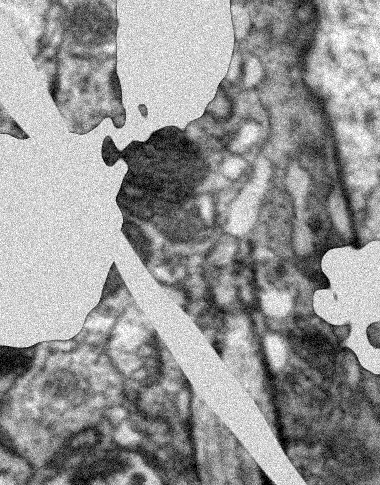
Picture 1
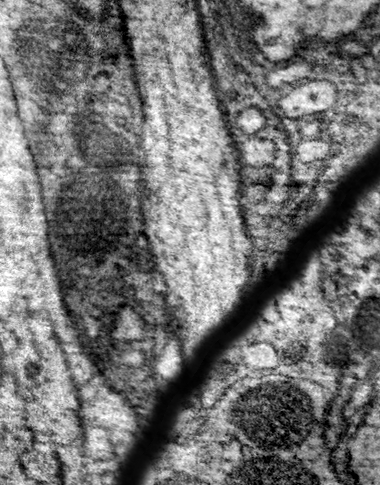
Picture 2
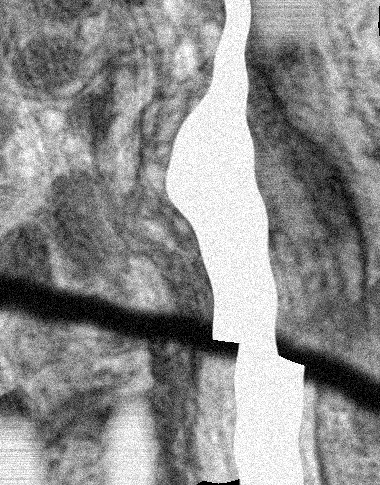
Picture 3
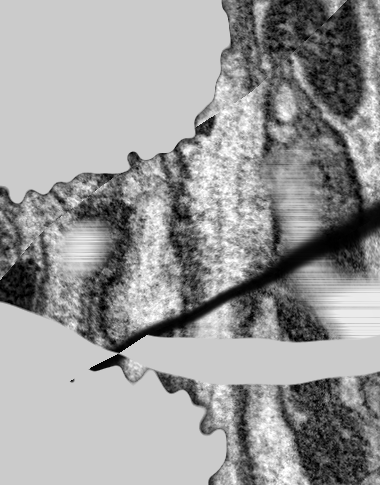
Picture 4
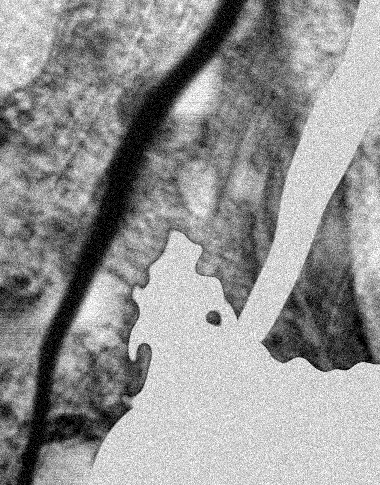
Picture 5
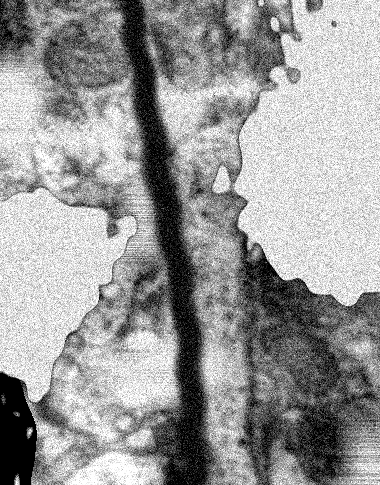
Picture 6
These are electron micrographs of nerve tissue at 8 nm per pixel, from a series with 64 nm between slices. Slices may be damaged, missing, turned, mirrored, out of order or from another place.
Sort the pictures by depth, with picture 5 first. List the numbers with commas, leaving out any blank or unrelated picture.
5, 1, 3, 2, 6, 4

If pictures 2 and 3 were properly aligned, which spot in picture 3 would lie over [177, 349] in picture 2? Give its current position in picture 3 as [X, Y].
[148, 197]

